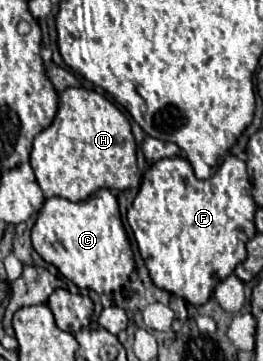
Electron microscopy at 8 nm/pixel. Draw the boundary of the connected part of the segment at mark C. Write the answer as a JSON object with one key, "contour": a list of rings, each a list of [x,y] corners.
{"contour":[[[98,189],[96,195],[78,203],[62,197],[46,199],[32,227],[32,245],[68,281],[82,289],[92,289],[98,295],[124,289],[134,271],[134,255],[120,219],[118,201],[108,189]]]}

